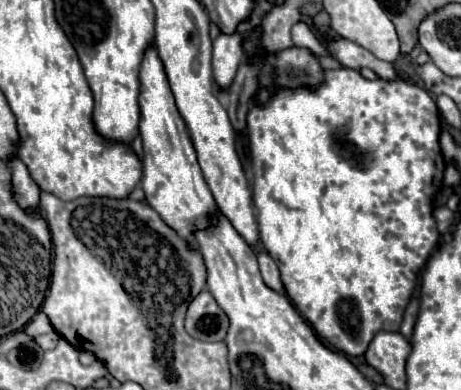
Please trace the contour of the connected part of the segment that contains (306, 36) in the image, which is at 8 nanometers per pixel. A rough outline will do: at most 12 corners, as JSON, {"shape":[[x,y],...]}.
{"shape":[[305,21],[291,27],[297,47],[313,49],[317,55],[327,55],[323,43],[313,39],[313,29]]}

